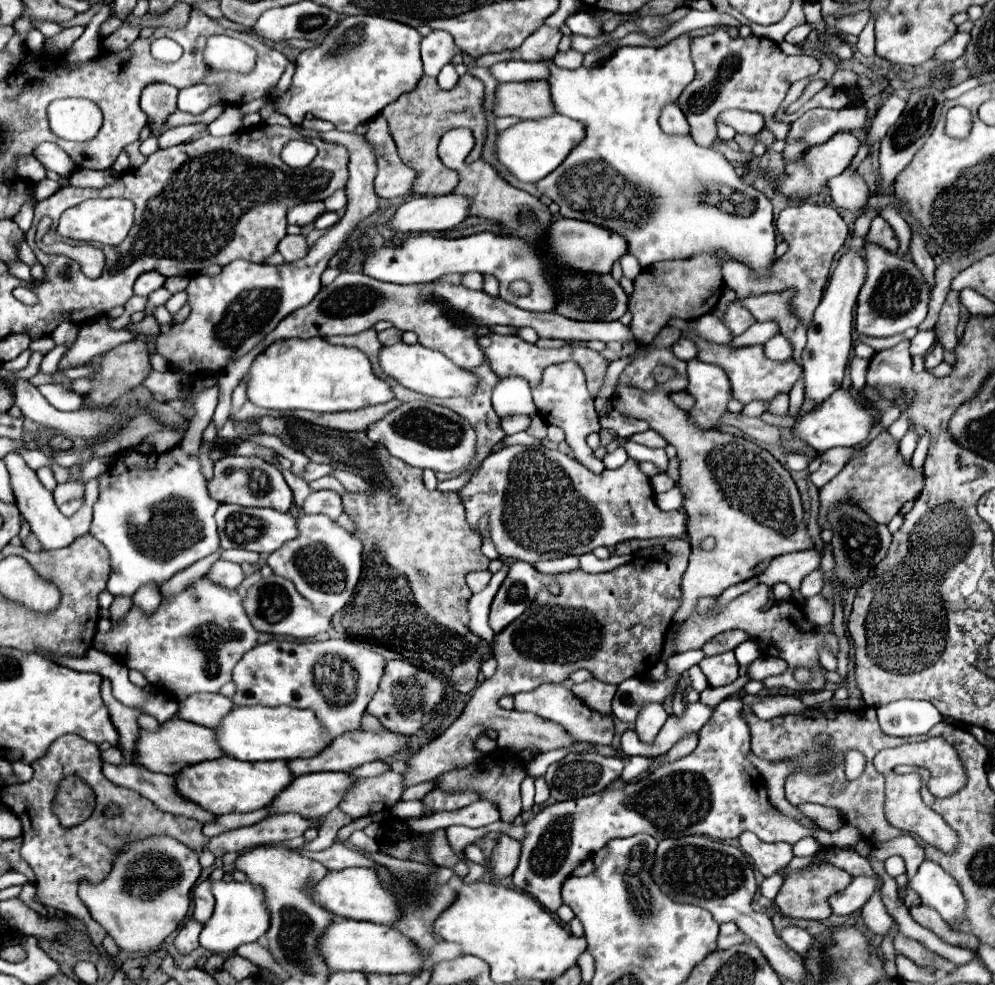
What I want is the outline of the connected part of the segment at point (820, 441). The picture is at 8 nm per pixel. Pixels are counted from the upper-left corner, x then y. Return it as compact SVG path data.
M840 388L820 408L816 408L814 412L806 414L800 422L796 422L796 426L792 430L798 438L802 438L806 444L810 444L818 454L822 454L836 446L854 448L854 446L866 442L874 424L876 424L874 408L870 404L858 400L856 396L852 396L848 390Z

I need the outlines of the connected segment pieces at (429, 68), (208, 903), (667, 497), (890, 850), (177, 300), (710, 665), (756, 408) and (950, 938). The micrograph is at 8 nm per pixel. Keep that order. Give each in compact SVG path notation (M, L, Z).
M432 30L428 36L422 38L422 62L424 74L438 76L438 72L452 62L456 56L454 38L444 30Z
M208 878L208 880L200 882L194 890L194 918L200 924L206 924L214 912L214 896L210 892L210 884L212 884L212 880Z
M676 482L676 486L672 490L668 490L666 494L656 494L656 504L662 510L680 510L684 504L684 492L680 488L680 484Z
M902 834L898 838L892 838L888 842L882 842L882 844L874 846L874 850L872 850L872 856L878 858L878 860L886 860L888 856L894 856L894 854L904 858L909 880L913 878L916 870L918 870L918 866L926 858L924 856L924 848L910 834Z
M182 290L182 292L176 292L176 294L168 300L166 308L168 308L170 314L176 314L186 302L188 302L188 294Z
M724 652L718 656L706 656L700 662L700 668L704 676L708 678L710 686L726 686L732 684L738 678L738 662L734 658L734 652Z
M756 400L744 406L741 414L751 416L751 417L759 417L761 416L767 408L767 404L763 401Z
M916 906L910 910L912 918L922 924L924 928L932 930L934 934L938 934L944 942L954 944L954 946L968 946L968 948L976 948L978 940L972 934L964 934L964 932L954 932L952 928L948 928L948 924L944 924L944 920L940 920L940 914L932 908L924 908L924 906Z

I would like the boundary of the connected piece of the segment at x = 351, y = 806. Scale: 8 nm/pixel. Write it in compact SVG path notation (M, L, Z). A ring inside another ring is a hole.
M398 772L362 778L360 784L356 784L356 788L340 802L340 808L352 818L362 818L392 808L404 790L404 776Z

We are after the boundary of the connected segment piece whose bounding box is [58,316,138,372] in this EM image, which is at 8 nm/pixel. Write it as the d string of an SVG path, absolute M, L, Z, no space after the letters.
M106 316L90 320L90 322L84 322L80 326L76 342L66 352L66 356L62 358L62 362L58 366L58 372L62 372L64 368L82 366L92 356L104 354L104 352L108 352L110 348L114 348L114 346L118 346L122 342L134 340L136 336L138 336L138 332L134 332L130 328L120 328L120 330L112 328Z

